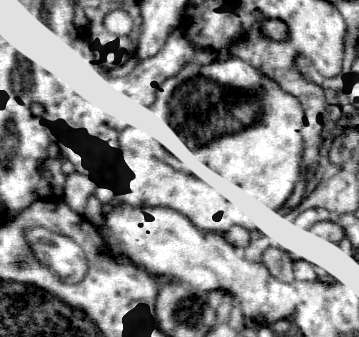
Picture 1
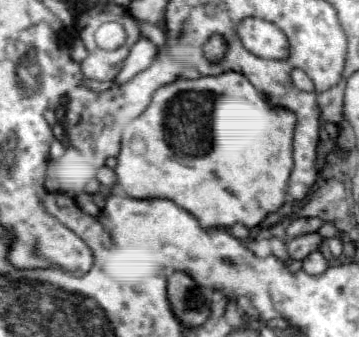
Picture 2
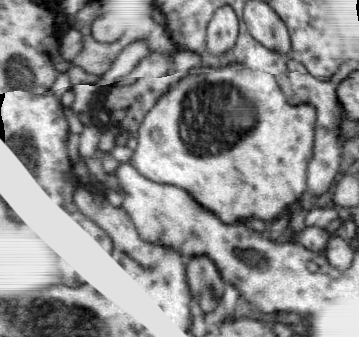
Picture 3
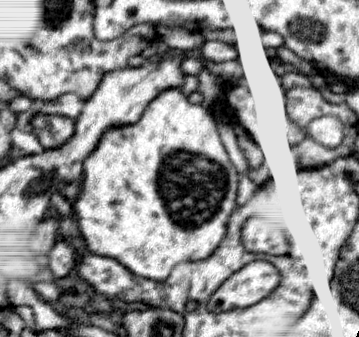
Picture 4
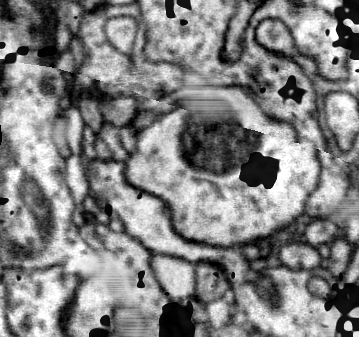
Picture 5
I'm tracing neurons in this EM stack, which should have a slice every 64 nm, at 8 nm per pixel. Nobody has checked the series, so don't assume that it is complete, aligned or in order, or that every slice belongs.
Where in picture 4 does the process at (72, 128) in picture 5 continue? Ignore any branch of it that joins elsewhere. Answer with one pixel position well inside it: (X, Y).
(217, 52)

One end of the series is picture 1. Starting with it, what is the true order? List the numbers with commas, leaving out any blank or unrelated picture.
1, 2, 3, 4, 5

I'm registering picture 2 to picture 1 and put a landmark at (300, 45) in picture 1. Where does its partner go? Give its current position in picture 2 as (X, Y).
(294, 53)

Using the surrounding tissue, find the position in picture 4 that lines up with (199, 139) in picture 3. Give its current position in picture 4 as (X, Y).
(179, 172)

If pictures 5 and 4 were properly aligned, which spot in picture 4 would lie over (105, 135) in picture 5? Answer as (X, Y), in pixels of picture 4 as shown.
(220, 76)

